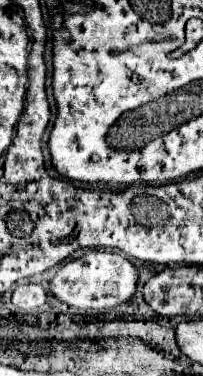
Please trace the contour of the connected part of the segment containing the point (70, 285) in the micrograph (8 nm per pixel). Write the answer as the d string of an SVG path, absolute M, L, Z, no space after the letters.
M88 251L84 257L68 261L66 265L60 267L60 271L50 279L50 291L52 295L78 309L86 311L96 311L96 313L110 313L118 305L128 303L138 287L138 269L136 265L122 257L120 253L112 251Z

